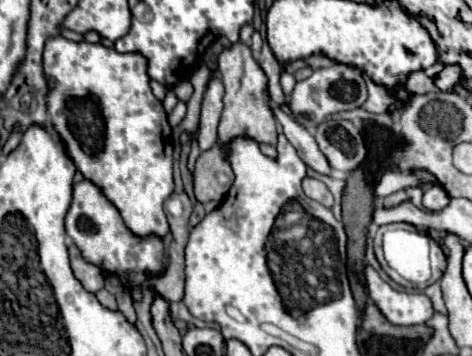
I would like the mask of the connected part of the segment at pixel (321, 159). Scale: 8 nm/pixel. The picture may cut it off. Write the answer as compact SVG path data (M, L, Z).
M272 108L272 114L274 114L274 118L282 124L284 136L286 136L288 142L296 148L298 156L306 162L306 166L314 168L314 170L320 172L320 174L330 174L332 170L330 170L330 166L328 166L328 160L326 160L326 156L320 152L314 136L312 136L306 128L302 128L298 122L294 122L294 120L292 120L286 112L282 112L280 108Z

